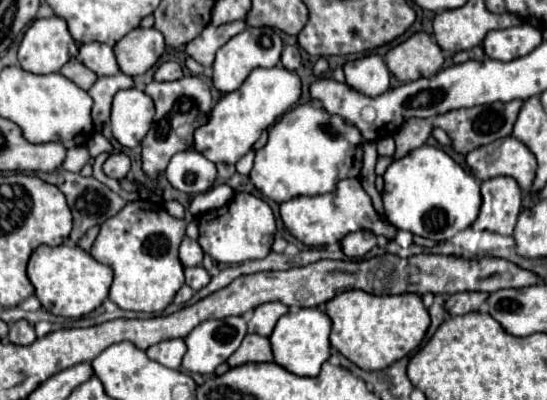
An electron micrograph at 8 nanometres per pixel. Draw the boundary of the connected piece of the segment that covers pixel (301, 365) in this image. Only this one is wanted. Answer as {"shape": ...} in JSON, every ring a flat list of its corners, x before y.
{"shape":[[301,308,297,314,291,312,285,314,283,318,279,318,269,338,275,362,297,376,317,376,323,362,327,362,331,356,329,332,331,332,331,318,319,308]]}

